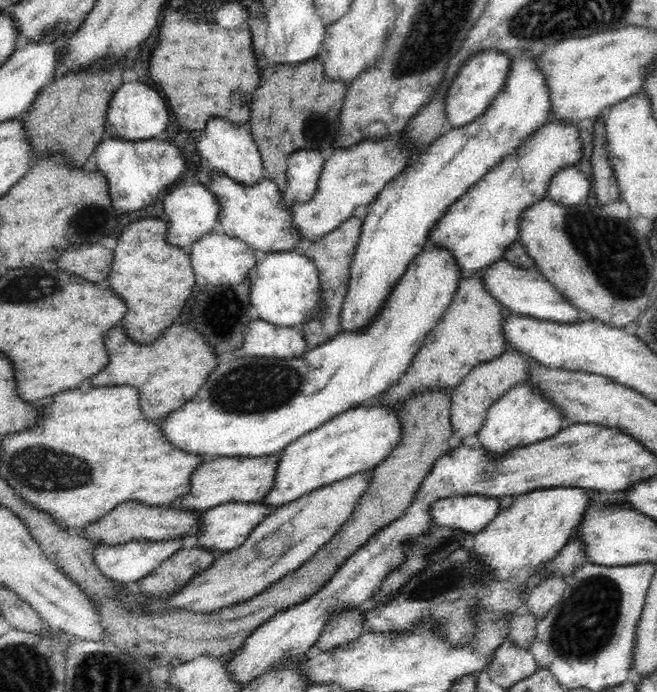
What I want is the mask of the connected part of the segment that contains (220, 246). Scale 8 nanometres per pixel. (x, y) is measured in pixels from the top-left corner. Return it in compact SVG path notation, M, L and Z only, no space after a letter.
M206 232L199 236L195 242L191 243L188 254L190 262L194 266L196 272L196 280L198 284L220 286L222 283L238 283L243 280L246 275L250 278L254 276L256 264L258 264L259 253L244 241L232 238L223 232Z

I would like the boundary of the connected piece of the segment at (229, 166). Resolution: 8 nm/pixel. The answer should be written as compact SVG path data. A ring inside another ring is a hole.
M212 118L212 120L208 120L204 136L198 144L200 144L200 146L196 146L198 154L208 160L208 164L214 172L222 172L222 175L228 175L242 184L258 183L259 179L265 176L262 156L250 134L250 125L246 122L234 126L234 124L226 122L224 118Z

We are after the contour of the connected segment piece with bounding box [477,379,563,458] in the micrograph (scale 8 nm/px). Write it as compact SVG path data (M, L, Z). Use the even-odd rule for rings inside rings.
M524 379L522 383L505 392L490 410L487 410L486 420L477 432L478 440L482 444L483 452L489 452L487 456L502 458L514 449L525 448L551 438L562 428L562 419L558 409L543 400L539 392L531 390Z

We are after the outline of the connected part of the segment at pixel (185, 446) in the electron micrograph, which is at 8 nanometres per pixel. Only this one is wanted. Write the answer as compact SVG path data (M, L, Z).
M426 241L422 250L411 259L378 318L368 329L358 334L339 332L328 342L316 349L308 349L306 354L298 358L246 356L234 362L220 362L196 398L174 410L162 422L159 430L162 437L166 436L164 441L172 442L184 452L200 454L198 457L204 458L206 462L220 457L256 458L280 454L303 434L316 430L345 410L359 407L368 398L379 396L397 379L402 378L415 352L422 346L423 339L430 334L431 328L453 302L462 277L460 263L452 249L436 241Z

